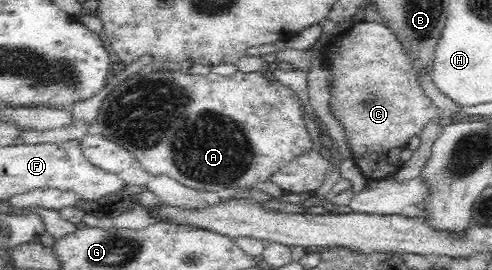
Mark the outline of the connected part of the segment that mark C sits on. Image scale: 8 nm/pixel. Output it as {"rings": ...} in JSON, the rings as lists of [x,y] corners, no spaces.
{"rings":[[[354,22],[343,37],[334,38],[326,48],[328,62],[332,65],[329,80],[331,106],[335,114],[342,119],[347,136],[352,142],[352,159],[359,171],[366,177],[382,179],[393,175],[400,164],[399,154],[407,148],[409,139],[419,135],[420,127],[428,123],[428,119],[436,117],[438,109],[425,96],[414,79],[409,58],[401,51],[391,32],[378,23]]]}

